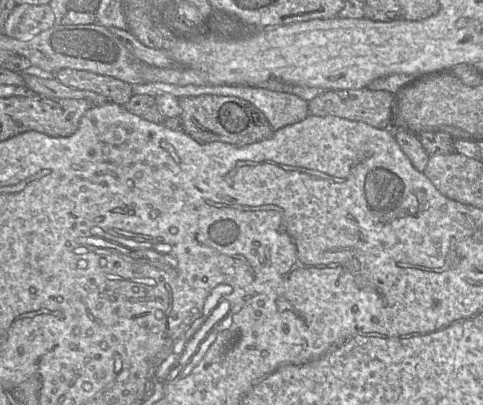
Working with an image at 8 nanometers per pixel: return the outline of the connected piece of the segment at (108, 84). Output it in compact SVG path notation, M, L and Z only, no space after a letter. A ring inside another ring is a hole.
M64 68L54 73L54 78L65 86L97 93L106 101L123 106L132 97L129 83L107 75Z

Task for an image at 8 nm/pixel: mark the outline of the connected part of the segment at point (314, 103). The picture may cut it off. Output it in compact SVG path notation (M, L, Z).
M367 87L355 90L324 91L308 101L308 114L336 116L365 122L377 129L389 129L392 100L391 92L373 91Z

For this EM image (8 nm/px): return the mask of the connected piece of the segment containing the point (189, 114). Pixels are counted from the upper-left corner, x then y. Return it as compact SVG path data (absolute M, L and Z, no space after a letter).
M203 94L178 98L184 132L199 144L224 142L243 147L268 139L273 130L264 114L253 104L235 96L217 96Z

